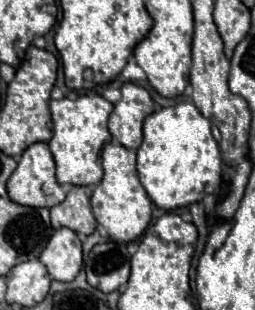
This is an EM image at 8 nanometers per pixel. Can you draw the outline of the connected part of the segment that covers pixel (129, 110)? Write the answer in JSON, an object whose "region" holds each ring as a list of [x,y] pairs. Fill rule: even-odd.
{"region":[[[122,85],[122,99],[114,105],[114,111],[108,121],[112,137],[128,149],[138,149],[142,143],[142,121],[154,111],[154,101],[150,93],[136,85]]]}

